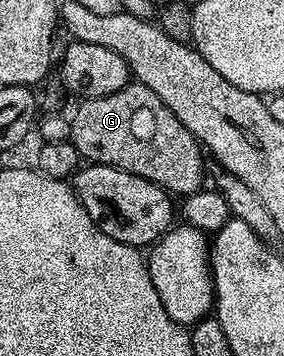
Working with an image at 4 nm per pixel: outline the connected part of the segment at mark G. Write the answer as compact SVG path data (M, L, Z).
M137 82L125 84L116 94L108 94L104 98L83 99L82 104L72 112L70 122L70 143L76 146L79 157L92 164L103 164L124 170L128 174L136 174L140 178L148 178L153 184L165 188L167 192L178 198L191 196L193 192L203 191L206 180L206 164L202 161L204 149L198 139L148 90L148 86Z

